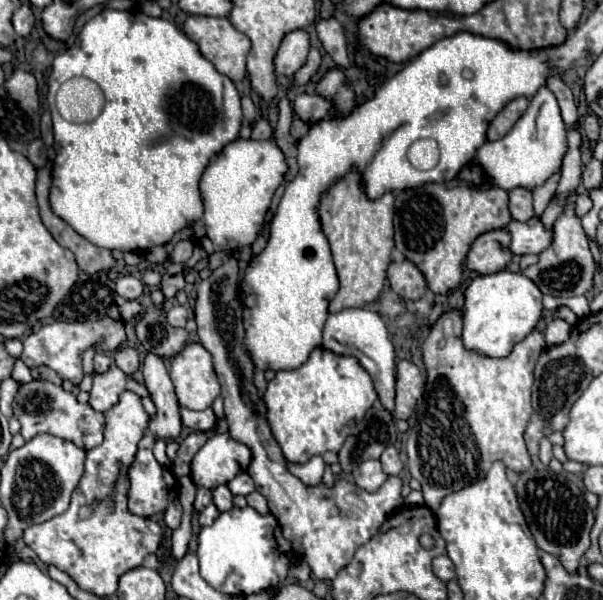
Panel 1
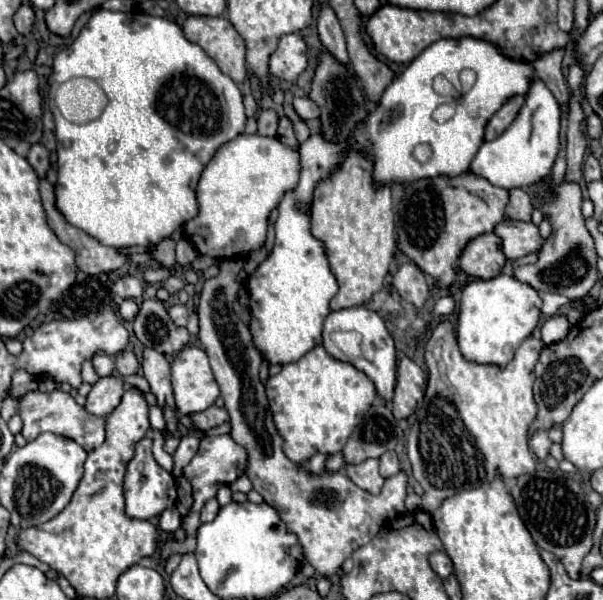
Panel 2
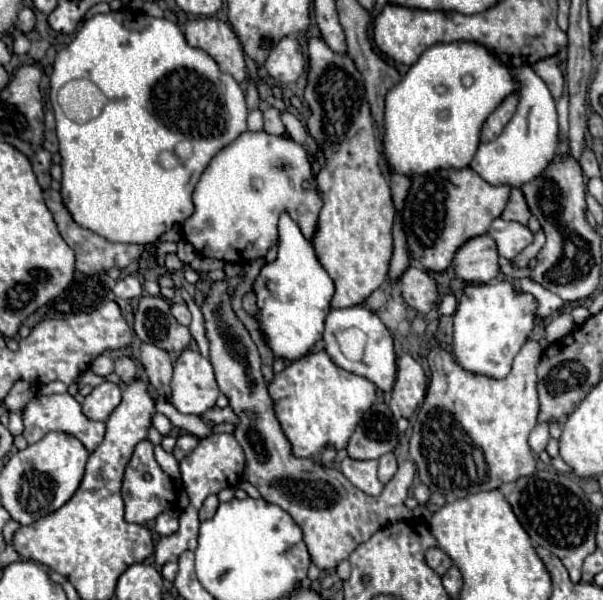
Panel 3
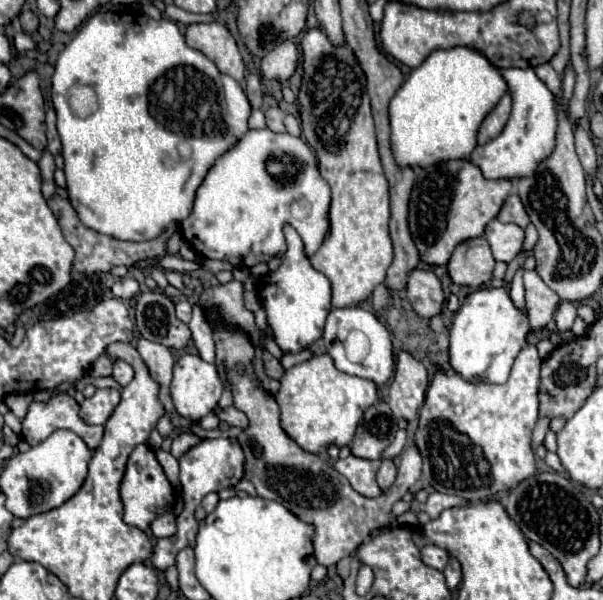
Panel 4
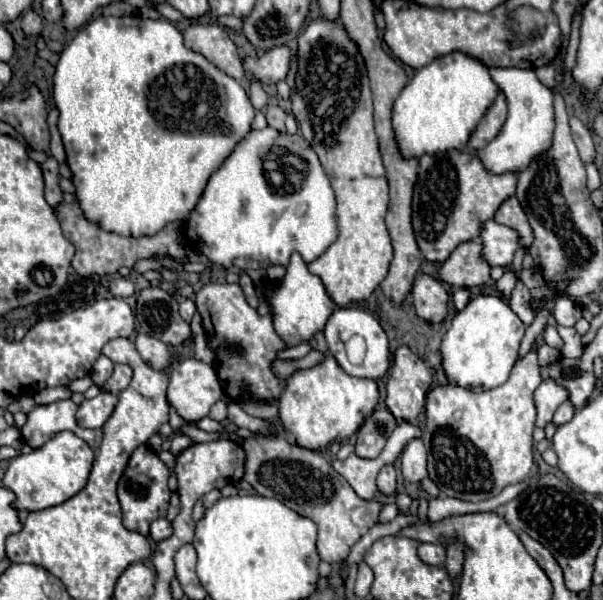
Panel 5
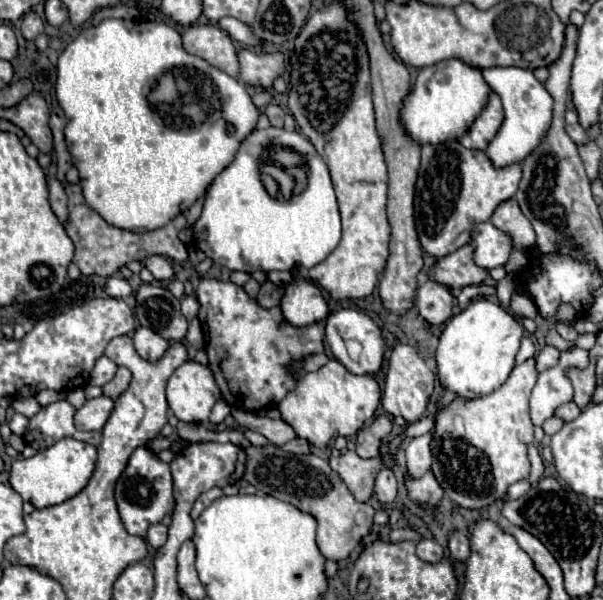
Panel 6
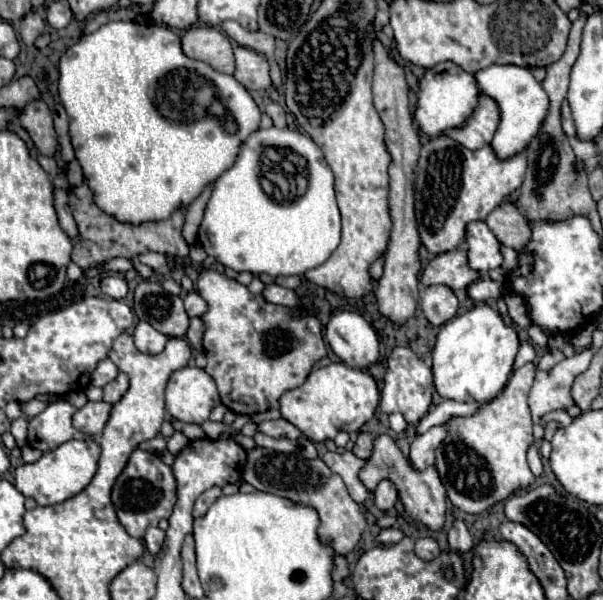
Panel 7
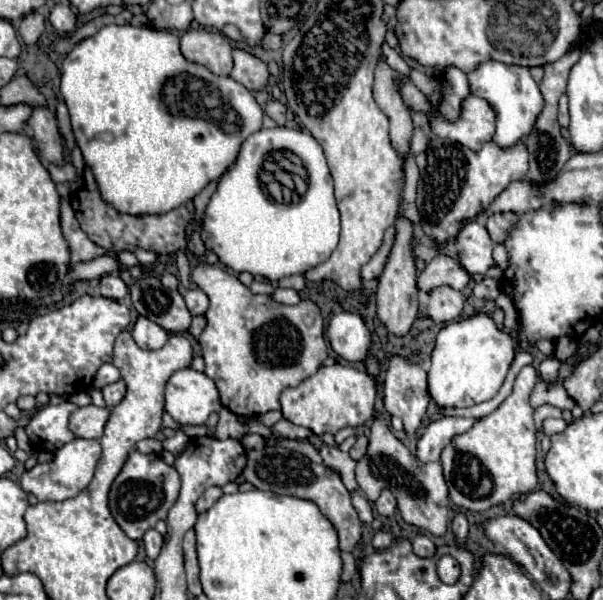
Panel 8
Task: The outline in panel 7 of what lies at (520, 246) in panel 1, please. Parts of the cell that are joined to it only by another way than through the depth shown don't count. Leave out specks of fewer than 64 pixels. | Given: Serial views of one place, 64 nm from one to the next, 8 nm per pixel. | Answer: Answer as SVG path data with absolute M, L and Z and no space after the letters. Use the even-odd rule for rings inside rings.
M470 222L466 230L466 248L468 248L468 262L480 274L500 268L502 252L500 240L496 240L494 232L488 228L486 222Z

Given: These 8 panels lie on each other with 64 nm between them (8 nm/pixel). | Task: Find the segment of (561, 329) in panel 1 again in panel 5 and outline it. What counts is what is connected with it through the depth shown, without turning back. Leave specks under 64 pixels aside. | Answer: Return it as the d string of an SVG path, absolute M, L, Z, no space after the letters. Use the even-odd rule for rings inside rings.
M558 298L554 306L554 318L560 326L574 326L576 320L580 318L580 306L572 302L570 298Z

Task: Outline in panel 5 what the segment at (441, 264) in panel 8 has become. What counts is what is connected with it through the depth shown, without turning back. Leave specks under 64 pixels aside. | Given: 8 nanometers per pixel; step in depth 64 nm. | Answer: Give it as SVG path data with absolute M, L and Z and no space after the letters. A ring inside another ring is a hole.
M470 240L460 244L440 268L440 278L452 286L476 288L490 280L492 266L480 256L480 240Z

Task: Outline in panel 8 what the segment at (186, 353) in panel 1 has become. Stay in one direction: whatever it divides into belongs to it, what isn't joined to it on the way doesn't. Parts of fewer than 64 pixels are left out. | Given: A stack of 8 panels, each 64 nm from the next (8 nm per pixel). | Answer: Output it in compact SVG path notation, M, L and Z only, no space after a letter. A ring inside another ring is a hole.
M194 368L178 370L166 384L166 412L180 424L206 424L210 412L222 408L216 384Z

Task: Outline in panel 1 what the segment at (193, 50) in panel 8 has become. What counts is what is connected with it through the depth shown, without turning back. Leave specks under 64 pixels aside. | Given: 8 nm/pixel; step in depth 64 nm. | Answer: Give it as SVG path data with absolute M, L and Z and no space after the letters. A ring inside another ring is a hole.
M188 16L184 22L186 36L198 44L202 56L214 64L214 68L228 76L230 80L238 82L246 76L246 56L250 52L250 40L242 32L238 32L228 18L208 18L208 16Z

